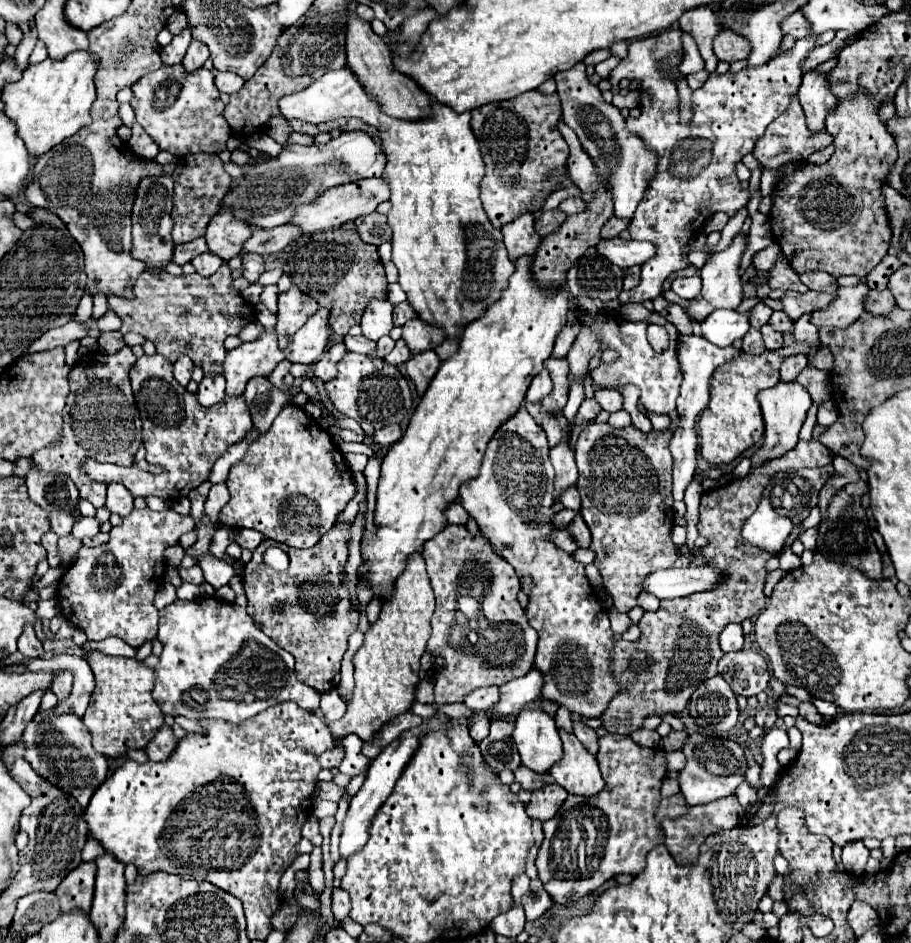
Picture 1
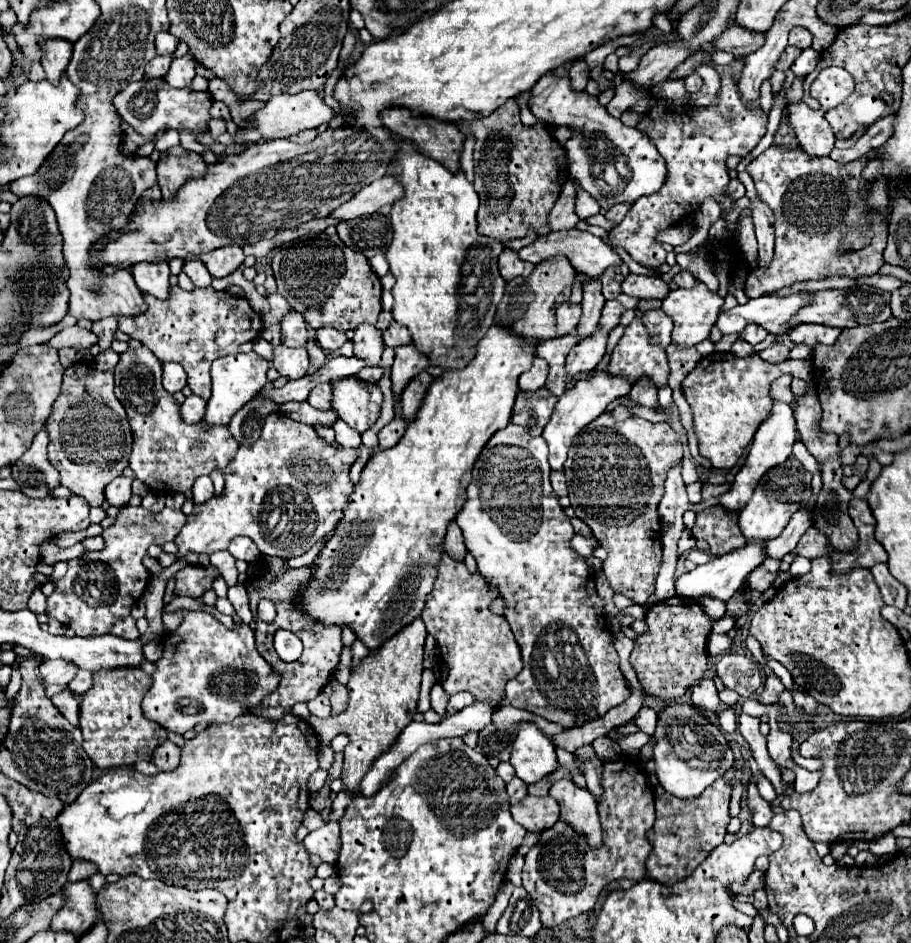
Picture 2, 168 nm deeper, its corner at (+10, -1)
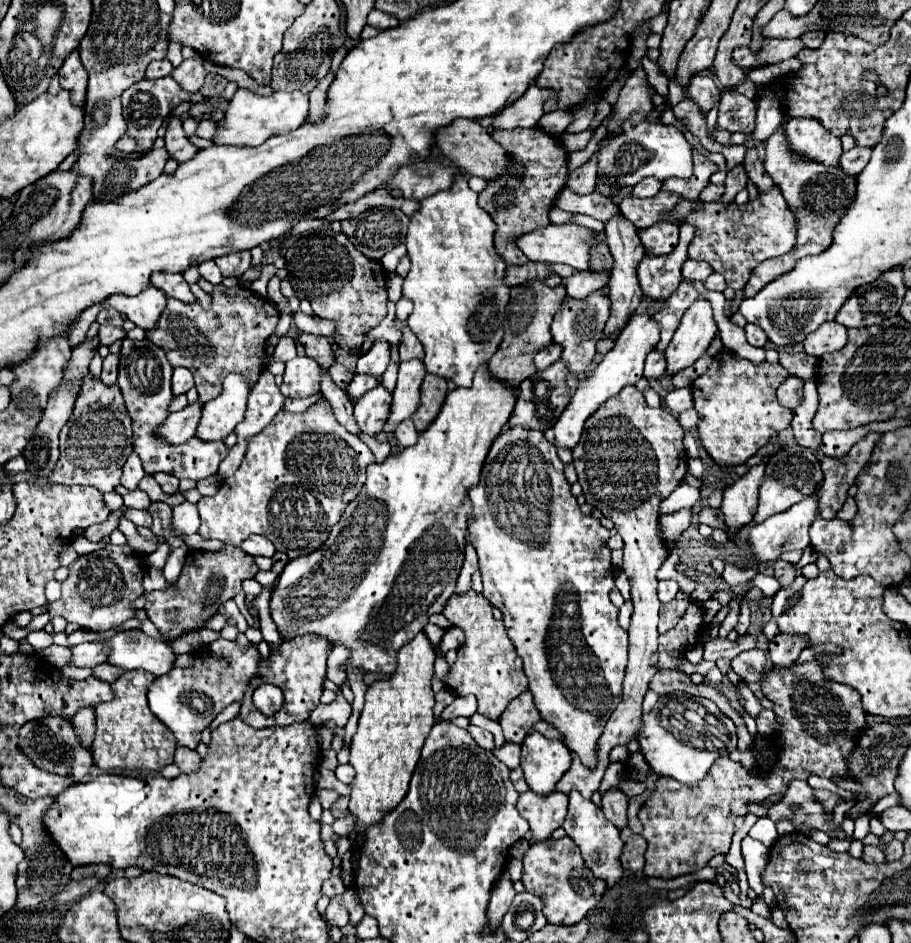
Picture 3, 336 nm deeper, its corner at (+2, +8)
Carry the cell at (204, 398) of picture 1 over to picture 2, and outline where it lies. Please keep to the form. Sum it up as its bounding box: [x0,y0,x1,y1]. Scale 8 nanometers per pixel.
[180,395,206,423]

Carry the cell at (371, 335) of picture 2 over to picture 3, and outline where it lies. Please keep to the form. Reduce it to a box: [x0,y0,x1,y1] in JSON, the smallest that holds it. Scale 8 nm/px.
[356,340,390,378]

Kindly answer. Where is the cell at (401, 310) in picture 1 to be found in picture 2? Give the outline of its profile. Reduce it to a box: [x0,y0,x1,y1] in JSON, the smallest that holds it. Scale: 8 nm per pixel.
[384,323,410,347]

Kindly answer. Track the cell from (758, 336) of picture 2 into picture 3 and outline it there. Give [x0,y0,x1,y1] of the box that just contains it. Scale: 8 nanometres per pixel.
[746,324,768,346]

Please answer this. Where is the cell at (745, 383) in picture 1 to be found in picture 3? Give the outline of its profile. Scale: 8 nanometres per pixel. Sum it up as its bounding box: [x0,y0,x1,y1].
[692,350,792,466]

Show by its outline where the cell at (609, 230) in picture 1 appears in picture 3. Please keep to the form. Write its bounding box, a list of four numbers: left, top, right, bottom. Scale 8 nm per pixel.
[630,178,662,198]

